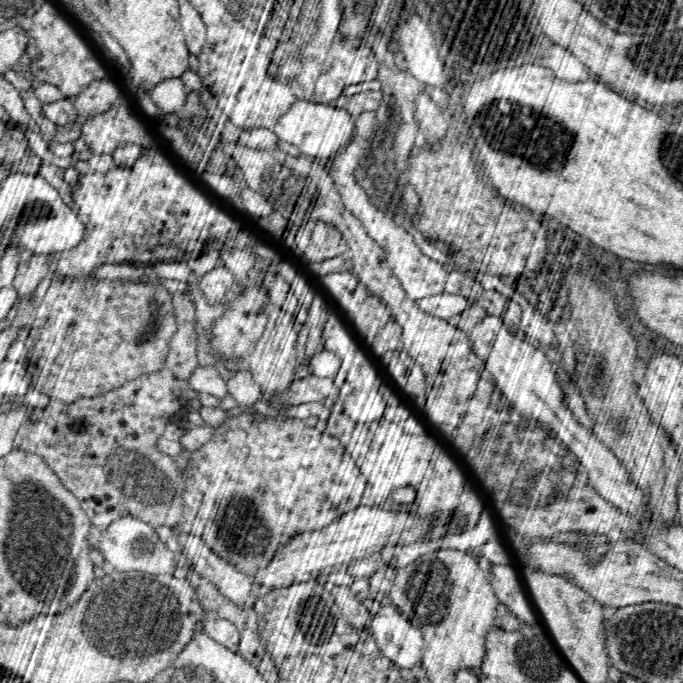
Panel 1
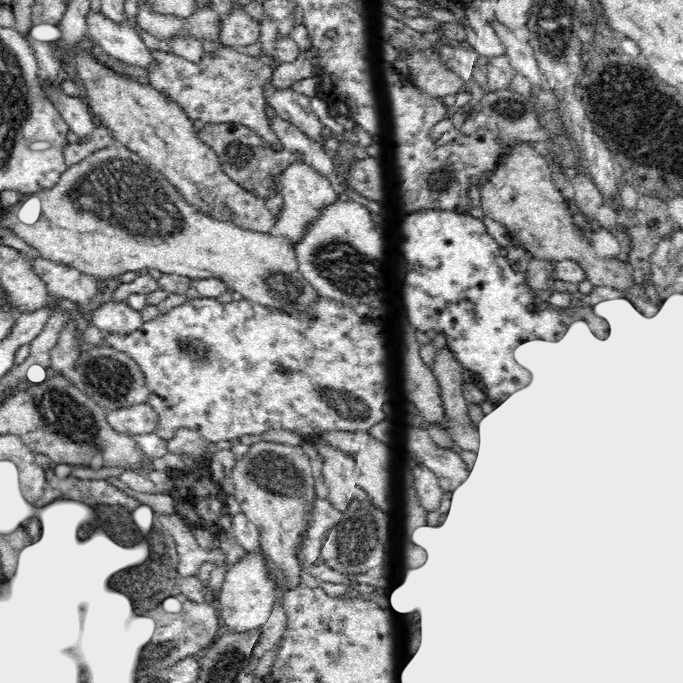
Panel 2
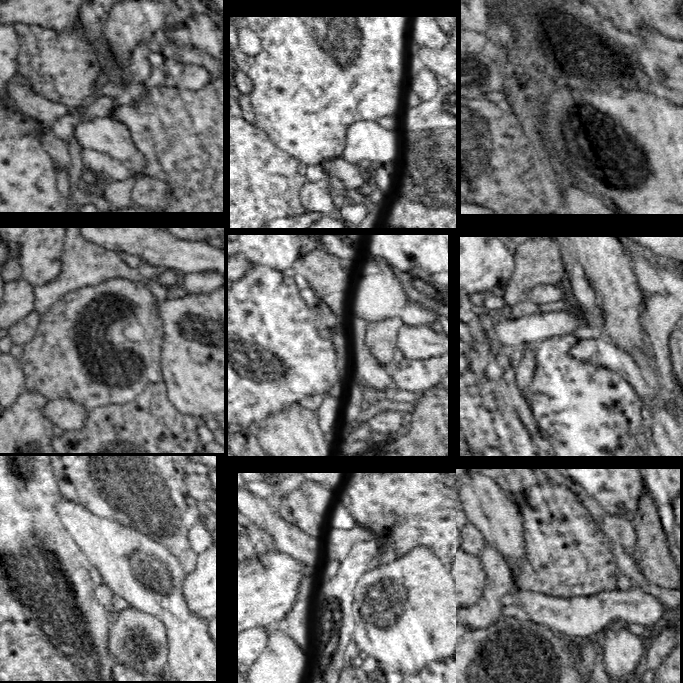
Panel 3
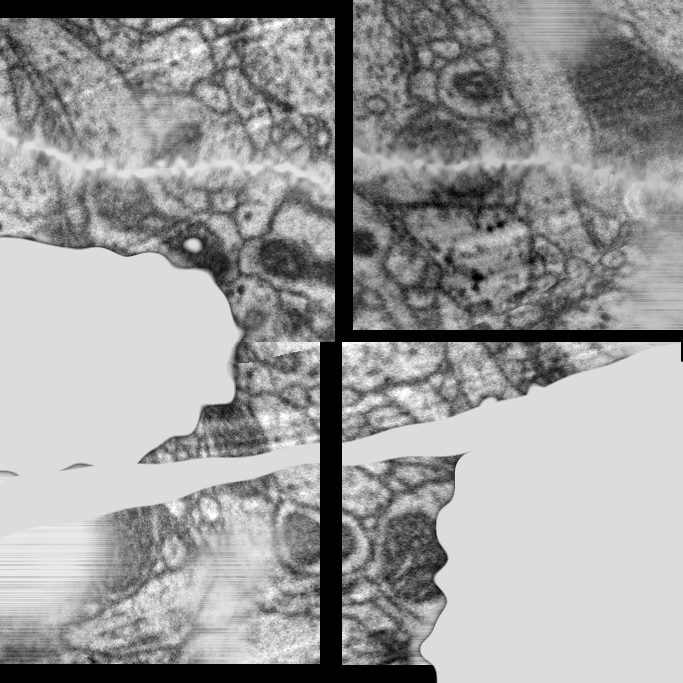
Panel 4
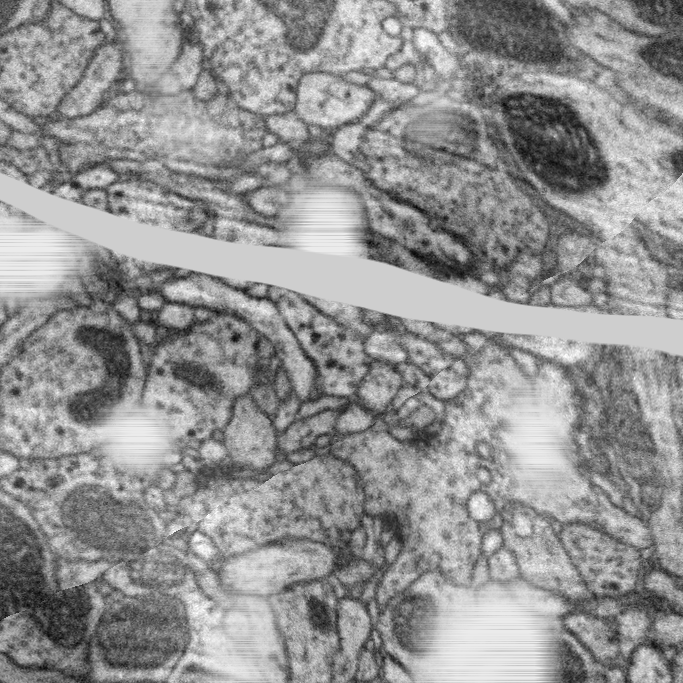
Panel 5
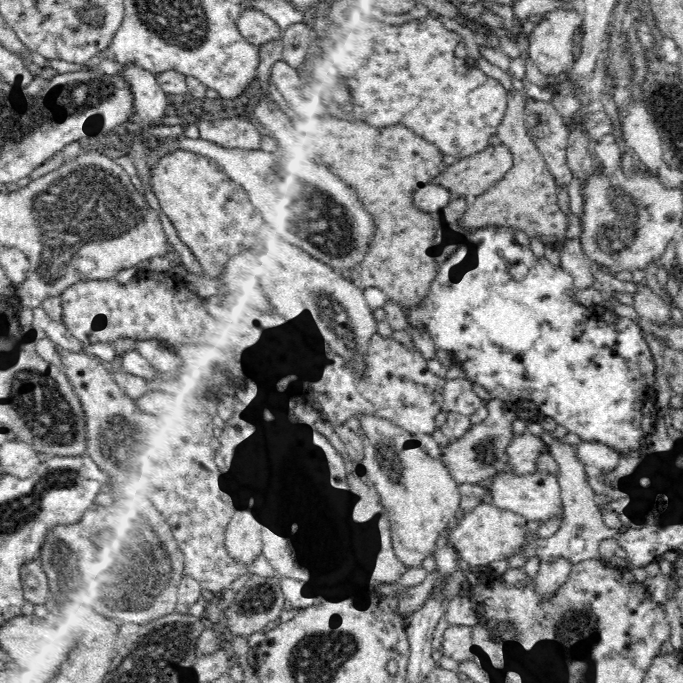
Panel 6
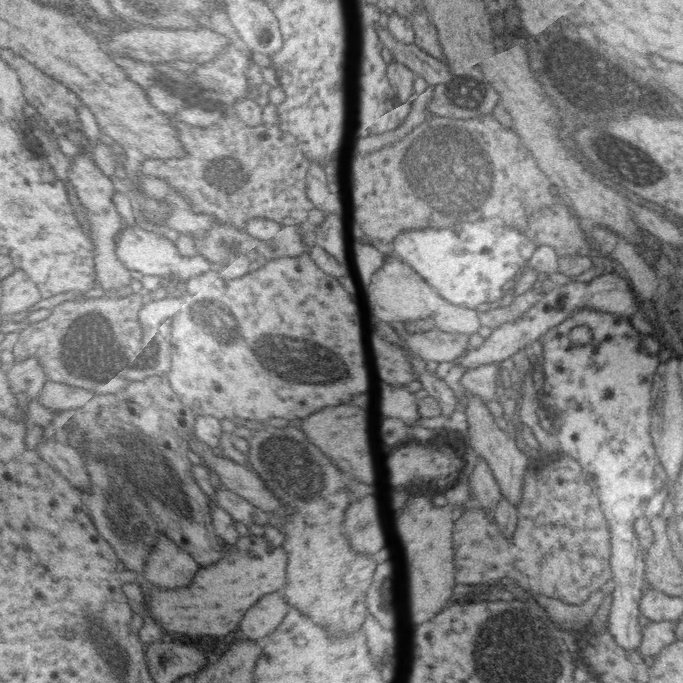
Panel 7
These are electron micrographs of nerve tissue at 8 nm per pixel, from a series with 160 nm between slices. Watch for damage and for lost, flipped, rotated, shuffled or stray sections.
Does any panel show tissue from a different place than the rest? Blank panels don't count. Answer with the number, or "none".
none

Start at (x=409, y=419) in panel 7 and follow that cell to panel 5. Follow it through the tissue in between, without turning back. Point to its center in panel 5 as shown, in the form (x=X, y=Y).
(x=199, y=289)

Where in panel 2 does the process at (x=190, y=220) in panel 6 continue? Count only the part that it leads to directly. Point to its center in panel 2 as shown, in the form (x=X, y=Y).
(x=144, y=120)

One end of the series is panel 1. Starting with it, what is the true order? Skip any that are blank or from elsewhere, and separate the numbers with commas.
1, 5, 3, 7, 4, 2, 6

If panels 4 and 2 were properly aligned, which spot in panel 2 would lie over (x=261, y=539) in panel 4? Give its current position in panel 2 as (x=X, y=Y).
(x=302, y=552)

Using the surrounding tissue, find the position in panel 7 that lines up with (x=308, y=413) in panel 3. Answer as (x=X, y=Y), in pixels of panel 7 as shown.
(x=348, y=399)

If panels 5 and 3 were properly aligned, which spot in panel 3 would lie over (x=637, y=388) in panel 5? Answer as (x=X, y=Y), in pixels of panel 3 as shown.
(x=621, y=372)

